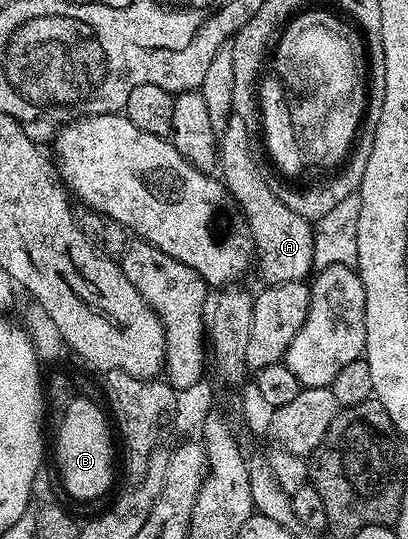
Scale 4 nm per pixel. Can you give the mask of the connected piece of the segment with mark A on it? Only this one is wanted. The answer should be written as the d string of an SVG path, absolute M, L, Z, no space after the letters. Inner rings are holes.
M231 115L228 125L218 135L218 167L220 178L226 184L241 218L254 240L256 271L262 274L262 283L303 282L315 270L313 243L315 228L311 220L292 213L284 201L276 197L266 184L267 176L258 168L254 155L250 152L251 132L246 130L244 121L238 115ZM310 271L310 272L309 272ZM306 274L308 274L306 276Z

